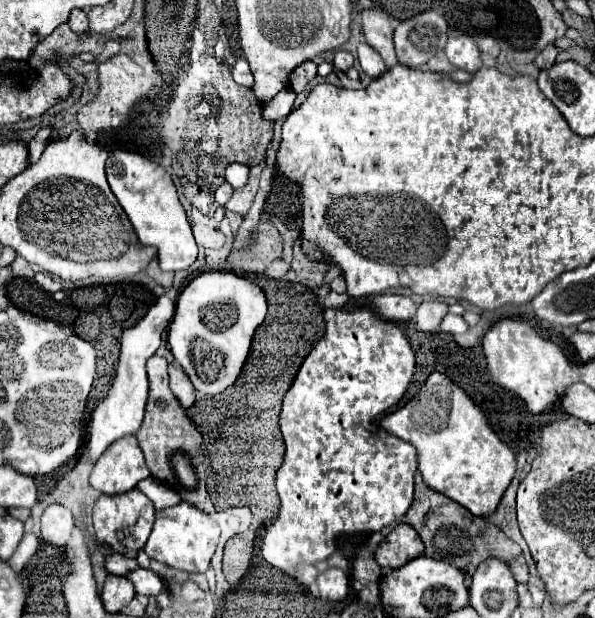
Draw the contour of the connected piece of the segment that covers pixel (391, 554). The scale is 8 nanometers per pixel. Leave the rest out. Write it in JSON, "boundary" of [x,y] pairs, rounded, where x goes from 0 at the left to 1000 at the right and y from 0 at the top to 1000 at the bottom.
{"boundary":[[[669,848],[632,887],[632,909],[642,919],[672,919],[699,900],[713,896],[713,877],[686,848]]]}

